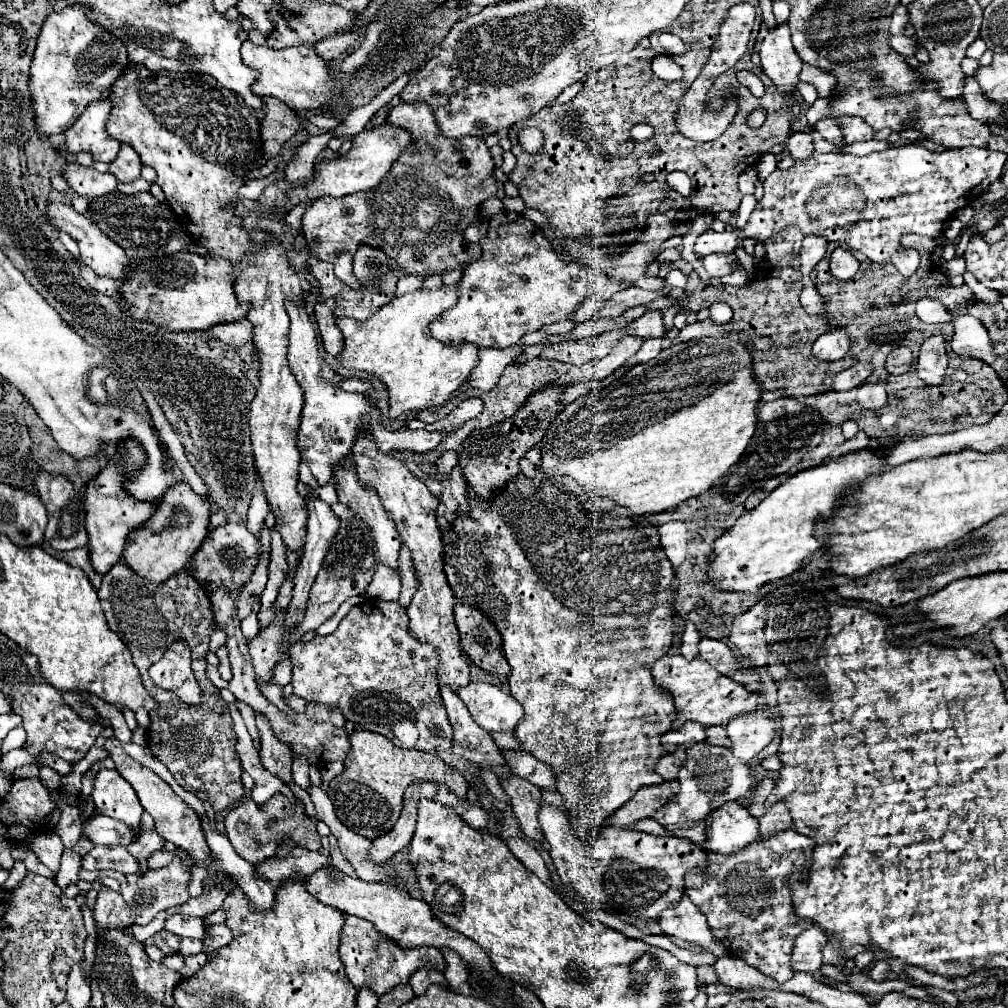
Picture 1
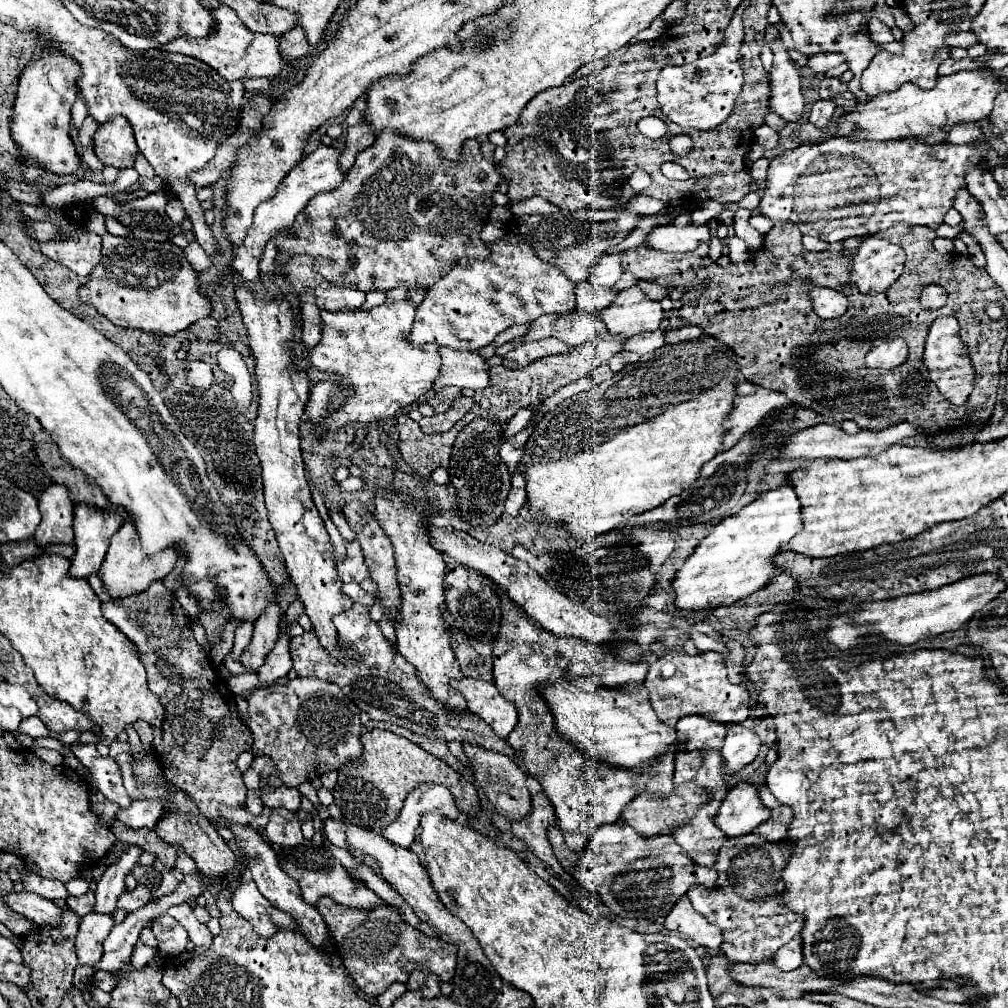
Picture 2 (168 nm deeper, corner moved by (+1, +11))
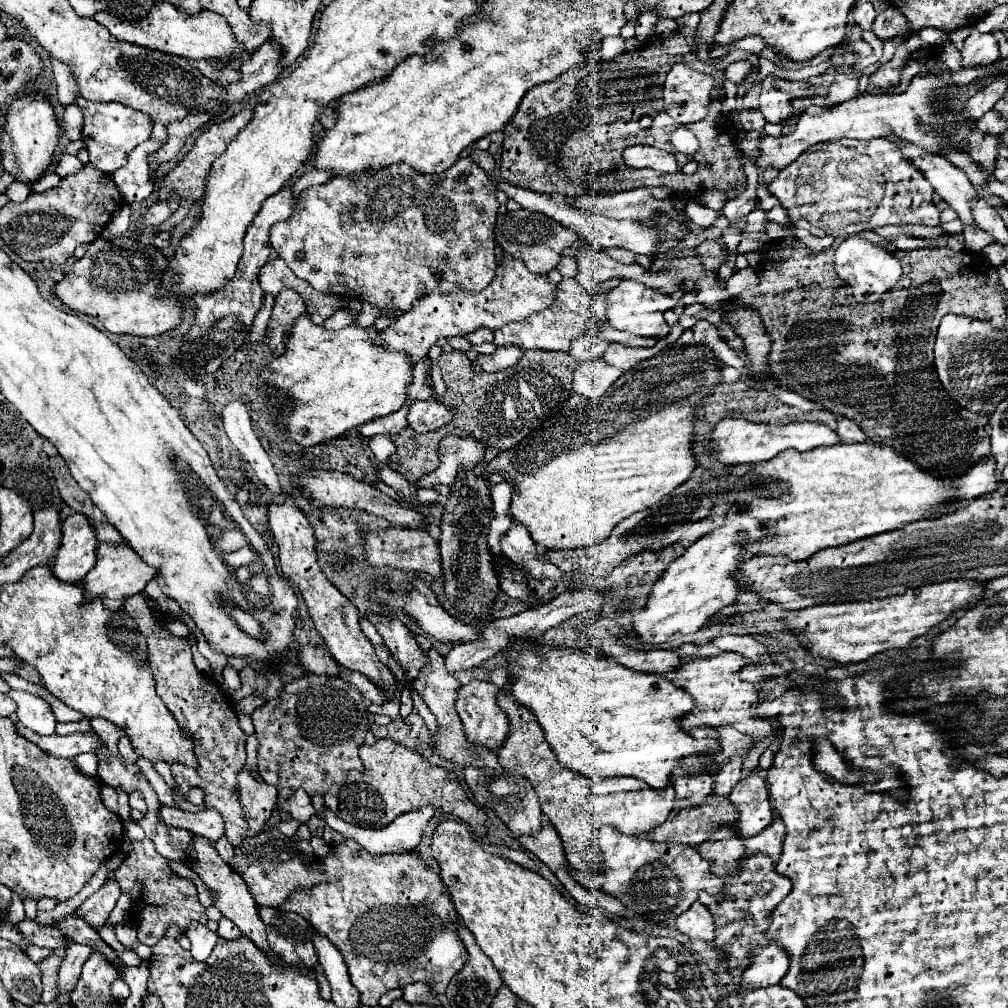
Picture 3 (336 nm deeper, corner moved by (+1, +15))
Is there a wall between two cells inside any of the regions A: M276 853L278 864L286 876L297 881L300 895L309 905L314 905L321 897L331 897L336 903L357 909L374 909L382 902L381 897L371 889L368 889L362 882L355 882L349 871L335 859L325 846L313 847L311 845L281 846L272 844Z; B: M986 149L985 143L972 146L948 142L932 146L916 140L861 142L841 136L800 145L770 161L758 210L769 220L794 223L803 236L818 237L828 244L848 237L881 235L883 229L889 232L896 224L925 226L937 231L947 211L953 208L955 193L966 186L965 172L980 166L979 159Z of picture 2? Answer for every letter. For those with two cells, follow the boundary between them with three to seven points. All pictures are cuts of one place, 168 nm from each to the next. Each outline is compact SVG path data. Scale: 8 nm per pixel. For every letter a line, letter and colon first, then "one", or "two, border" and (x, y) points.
A: one
B: one

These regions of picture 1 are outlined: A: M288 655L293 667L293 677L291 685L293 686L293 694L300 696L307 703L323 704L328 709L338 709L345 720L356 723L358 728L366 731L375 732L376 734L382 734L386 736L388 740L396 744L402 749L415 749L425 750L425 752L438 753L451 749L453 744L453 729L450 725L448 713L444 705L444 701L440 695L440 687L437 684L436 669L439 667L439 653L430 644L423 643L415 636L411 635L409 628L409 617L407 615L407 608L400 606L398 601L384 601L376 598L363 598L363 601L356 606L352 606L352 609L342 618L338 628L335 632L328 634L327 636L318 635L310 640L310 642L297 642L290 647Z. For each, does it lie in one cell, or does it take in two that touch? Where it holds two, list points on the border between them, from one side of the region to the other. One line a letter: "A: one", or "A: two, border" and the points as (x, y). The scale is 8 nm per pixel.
A: one

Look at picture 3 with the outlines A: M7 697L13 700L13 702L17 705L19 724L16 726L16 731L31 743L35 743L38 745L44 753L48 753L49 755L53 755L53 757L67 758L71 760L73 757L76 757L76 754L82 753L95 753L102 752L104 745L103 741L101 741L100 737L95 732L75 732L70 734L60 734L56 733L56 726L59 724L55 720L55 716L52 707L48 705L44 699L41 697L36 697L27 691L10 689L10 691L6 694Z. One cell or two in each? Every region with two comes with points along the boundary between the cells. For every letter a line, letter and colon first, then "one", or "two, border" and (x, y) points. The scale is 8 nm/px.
A: two, border (19, 724), (38, 734), (54, 732)

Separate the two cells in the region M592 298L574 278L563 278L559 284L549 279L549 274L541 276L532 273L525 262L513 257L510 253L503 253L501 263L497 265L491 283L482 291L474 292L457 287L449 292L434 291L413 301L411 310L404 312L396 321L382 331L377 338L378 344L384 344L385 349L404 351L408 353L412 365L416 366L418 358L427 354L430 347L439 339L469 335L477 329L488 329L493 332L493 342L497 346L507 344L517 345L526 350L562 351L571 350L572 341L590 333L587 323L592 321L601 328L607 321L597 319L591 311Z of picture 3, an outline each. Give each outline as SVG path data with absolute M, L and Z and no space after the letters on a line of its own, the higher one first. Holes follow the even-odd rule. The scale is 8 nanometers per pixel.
M503 253L495 275L485 289L474 292L457 287L449 292L434 291L424 295L413 301L411 310L382 331L376 342L384 344L385 349L408 353L412 365L416 366L418 358L427 354L441 337L469 335L483 328L494 333L506 323L524 321L533 313L547 309L556 299L557 284L549 279L549 274L536 275L521 259Z
M563 278L563 281L557 284L557 299L553 305L533 313L524 321L506 323L493 333L493 342L497 346L513 344L526 350L568 352L574 339L590 333L591 330L587 327L589 321L597 324L597 329L607 323L605 319L597 319L593 315L591 303L591 295L574 278Z

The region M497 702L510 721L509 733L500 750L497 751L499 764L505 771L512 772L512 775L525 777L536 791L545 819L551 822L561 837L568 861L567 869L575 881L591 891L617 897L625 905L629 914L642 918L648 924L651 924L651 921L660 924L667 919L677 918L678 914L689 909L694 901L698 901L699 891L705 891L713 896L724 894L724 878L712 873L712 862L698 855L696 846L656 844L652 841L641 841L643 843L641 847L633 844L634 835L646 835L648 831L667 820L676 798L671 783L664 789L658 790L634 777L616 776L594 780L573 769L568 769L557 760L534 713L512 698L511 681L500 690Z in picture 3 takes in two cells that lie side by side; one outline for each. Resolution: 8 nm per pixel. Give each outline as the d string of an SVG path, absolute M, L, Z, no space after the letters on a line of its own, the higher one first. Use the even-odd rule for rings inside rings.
M511 681L498 693L497 702L508 715L510 729L498 750L499 764L512 775L525 777L532 785L545 819L561 837L568 866L576 871L602 873L602 853L598 848L598 830L605 825L621 833L646 835L667 820L674 806L675 790L671 783L664 789L653 789L634 777L616 776L590 779L587 775L561 765L545 738L545 732L534 713L512 698Z
M610 825L601 827L597 843L602 853L602 873L576 871L568 866L569 874L586 889L617 897L629 914L642 918L648 924L651 921L660 924L667 919L677 918L694 901L698 901L699 891L713 896L724 894L724 878L712 873L712 862L698 855L696 846L641 841L643 845L637 847L633 844L633 836L621 833Z

